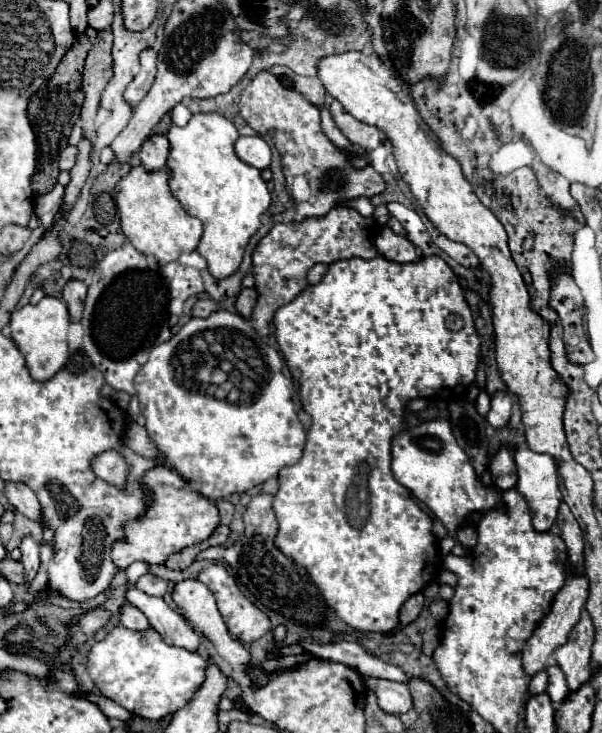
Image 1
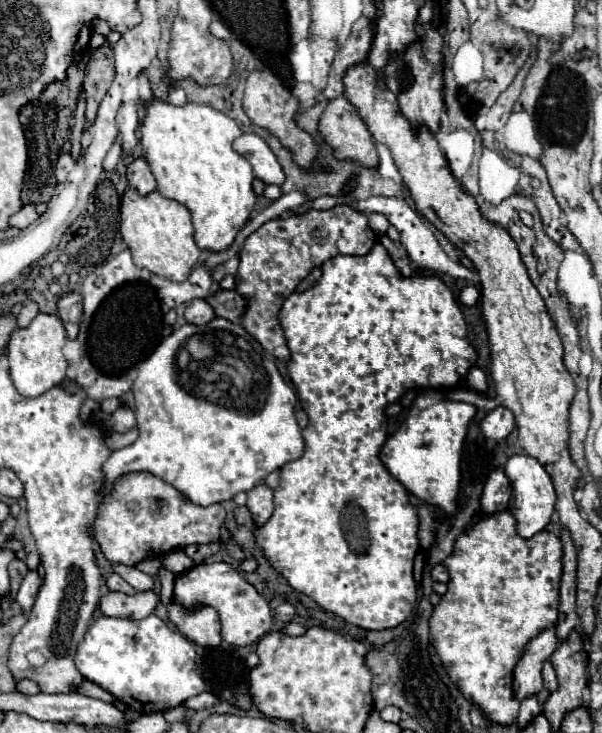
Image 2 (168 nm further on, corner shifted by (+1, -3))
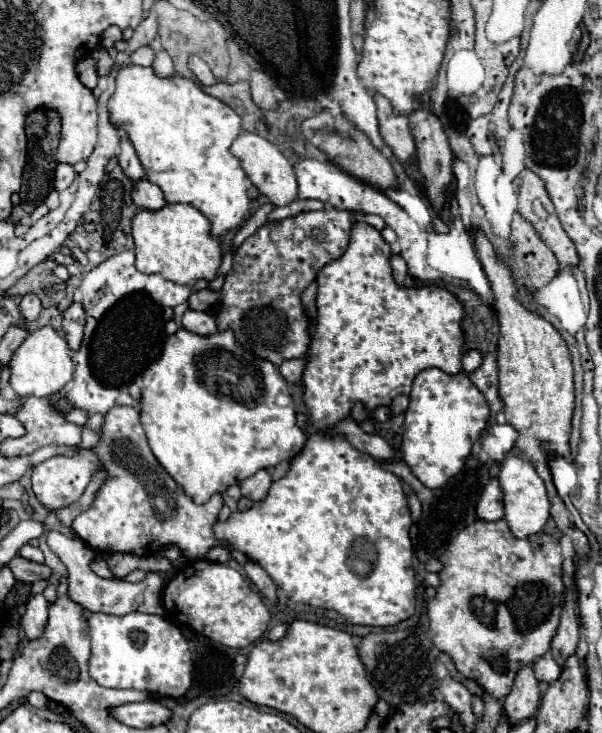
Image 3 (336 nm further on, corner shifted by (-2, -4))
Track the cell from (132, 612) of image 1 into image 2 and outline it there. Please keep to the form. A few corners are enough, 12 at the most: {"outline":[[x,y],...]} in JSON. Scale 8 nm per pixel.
{"outline":[[106,591],[100,611],[108,617],[144,619],[158,605],[154,591]]}

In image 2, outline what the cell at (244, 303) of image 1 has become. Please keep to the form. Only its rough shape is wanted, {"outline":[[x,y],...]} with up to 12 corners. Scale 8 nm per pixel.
{"outline":[[236,291],[206,297],[214,313],[238,323],[246,303]]}

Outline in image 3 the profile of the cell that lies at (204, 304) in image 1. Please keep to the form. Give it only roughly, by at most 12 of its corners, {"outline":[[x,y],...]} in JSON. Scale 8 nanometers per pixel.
{"outline":[[189,308],[183,328],[207,336],[217,330],[211,314]]}

